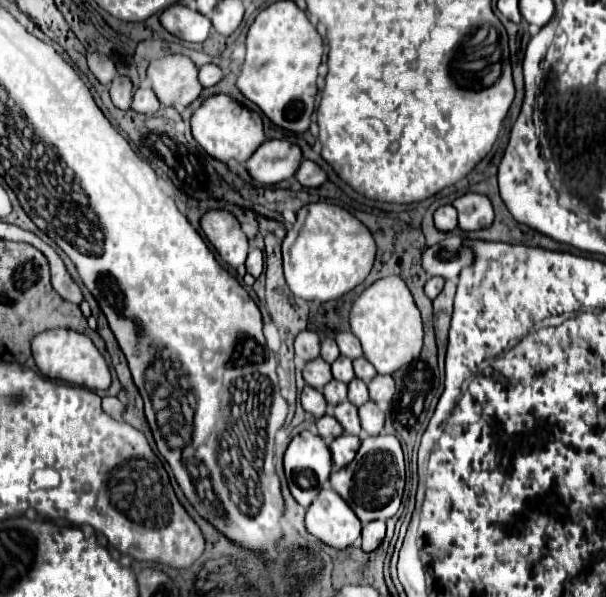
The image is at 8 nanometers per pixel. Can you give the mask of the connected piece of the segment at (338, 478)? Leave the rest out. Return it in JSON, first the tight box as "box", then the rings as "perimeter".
{"box":[330,435,404,525],"perimeter":[[[394,435],[362,439],[360,451],[352,463],[330,475],[330,485],[350,505],[362,525],[376,519],[390,519],[398,511],[404,493],[404,455],[400,441]]]}

